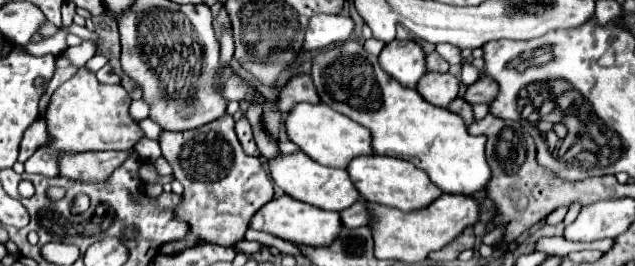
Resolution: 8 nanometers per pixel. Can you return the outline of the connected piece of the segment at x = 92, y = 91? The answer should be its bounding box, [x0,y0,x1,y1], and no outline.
[27,66,145,176]

